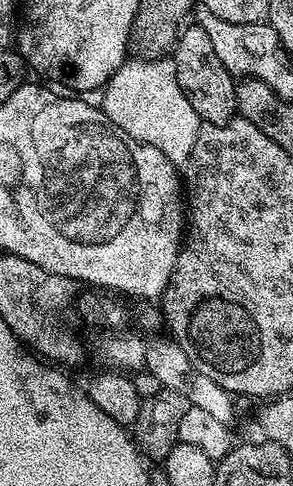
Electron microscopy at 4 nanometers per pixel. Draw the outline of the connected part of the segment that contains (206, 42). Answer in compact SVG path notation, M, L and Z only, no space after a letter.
M194 22L181 29L180 37L177 38L172 52L172 59L179 87L182 88L183 94L203 123L221 126L235 117L235 77L222 64L222 60L211 45L210 36L199 26L199 23Z

